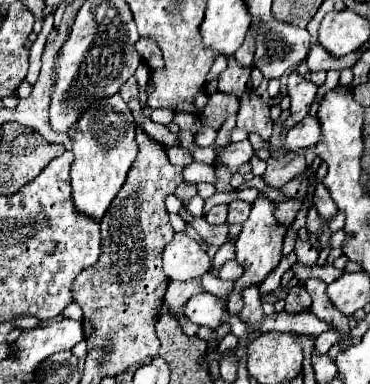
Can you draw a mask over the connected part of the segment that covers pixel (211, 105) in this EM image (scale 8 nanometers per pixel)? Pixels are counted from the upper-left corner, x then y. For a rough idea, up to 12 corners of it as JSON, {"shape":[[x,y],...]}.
{"shape":[[224,93],[208,95],[198,115],[204,127],[220,129],[238,113],[238,99]]}

